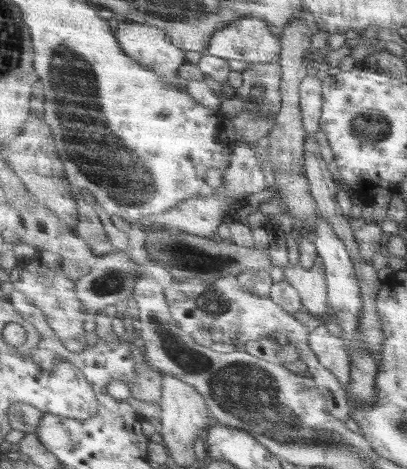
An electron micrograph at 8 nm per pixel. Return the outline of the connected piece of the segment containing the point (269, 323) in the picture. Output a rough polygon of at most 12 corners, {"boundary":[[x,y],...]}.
{"boundary":[[236,276],[176,280],[174,319],[218,352],[287,333],[326,410],[352,417],[349,394],[321,364],[310,330]]}

